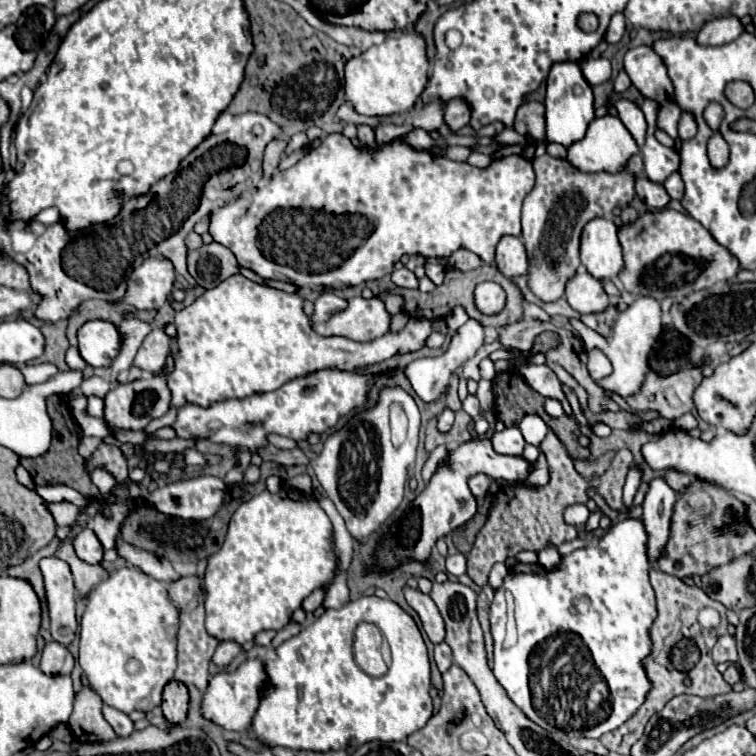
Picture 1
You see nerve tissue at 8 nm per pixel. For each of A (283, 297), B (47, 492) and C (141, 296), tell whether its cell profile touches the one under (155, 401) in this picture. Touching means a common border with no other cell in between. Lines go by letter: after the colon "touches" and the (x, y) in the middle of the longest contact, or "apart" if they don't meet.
A: touches (170, 392)
B: apart
C: apart

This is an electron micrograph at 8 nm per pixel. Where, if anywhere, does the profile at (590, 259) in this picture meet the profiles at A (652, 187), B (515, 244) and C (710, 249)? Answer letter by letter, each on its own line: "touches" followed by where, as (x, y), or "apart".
A: apart
B: apart
C: touches (621, 251)

